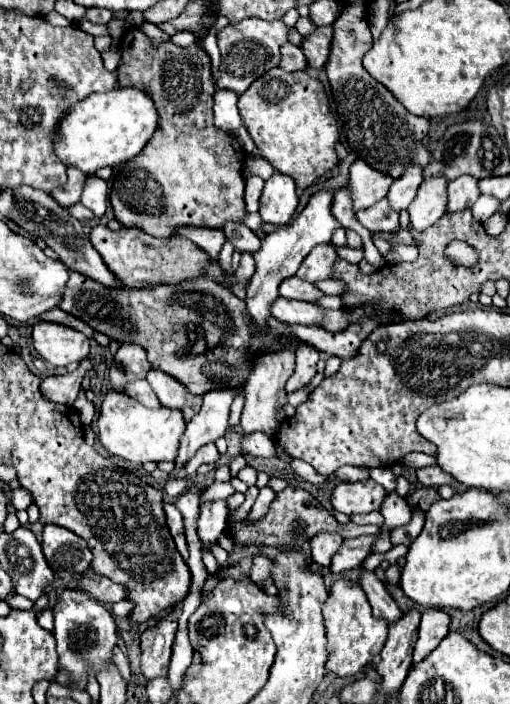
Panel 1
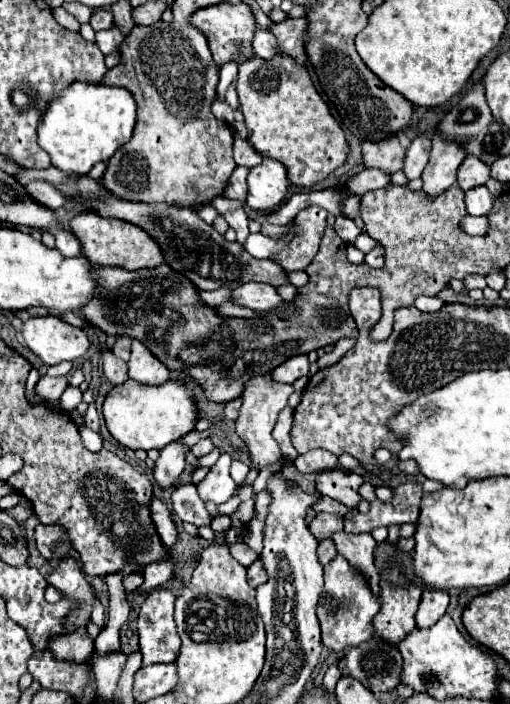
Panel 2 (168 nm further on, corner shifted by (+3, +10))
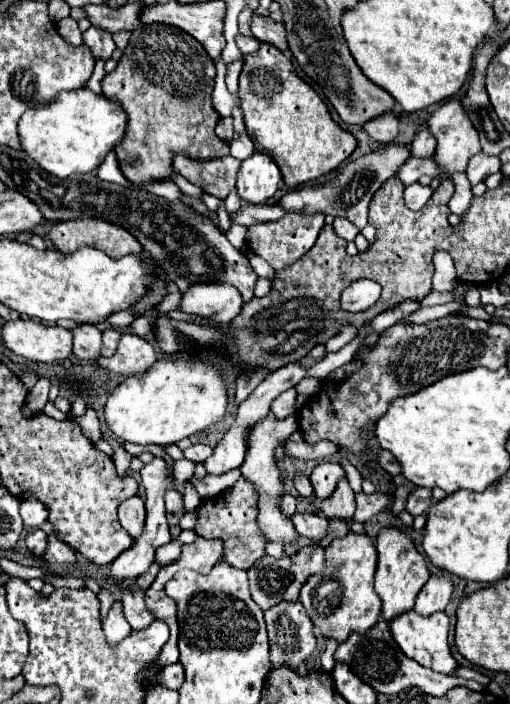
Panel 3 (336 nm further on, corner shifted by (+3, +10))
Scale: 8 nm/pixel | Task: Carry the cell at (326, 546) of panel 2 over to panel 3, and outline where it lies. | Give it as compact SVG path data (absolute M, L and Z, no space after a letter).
M304 546L294 556L282 556L280 560L276 560L272 556L264 556L248 570L252 600L262 610L268 610L276 604L280 604L282 600L284 602L298 602L300 588L304 586L308 576L314 574L314 572L320 572L322 568L324 568L324 548L320 548L320 546Z

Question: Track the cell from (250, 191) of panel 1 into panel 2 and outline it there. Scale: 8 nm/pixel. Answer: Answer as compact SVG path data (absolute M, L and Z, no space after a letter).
M242 166L236 168L236 172L232 174L232 180L228 182L228 188L224 190L224 198L236 198L236 200L244 200L246 198L246 192L248 192L248 184L246 184L248 170L250 168L242 168Z

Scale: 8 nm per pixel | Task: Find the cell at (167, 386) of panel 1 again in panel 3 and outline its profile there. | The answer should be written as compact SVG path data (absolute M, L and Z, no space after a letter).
M122 334L116 354L110 358L98 358L96 364L100 368L108 368L110 372L118 372L124 376L134 376L146 372L156 362L154 346L136 334Z

